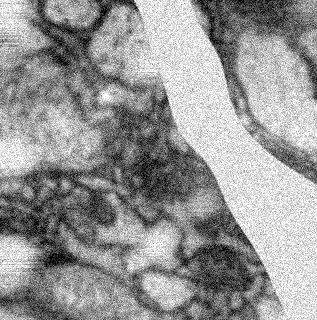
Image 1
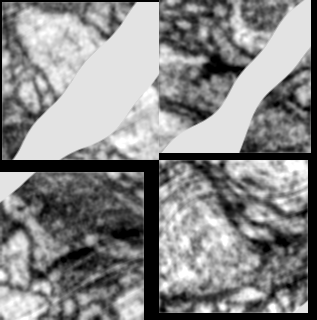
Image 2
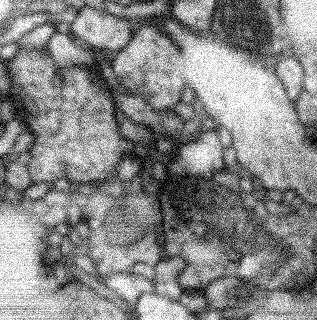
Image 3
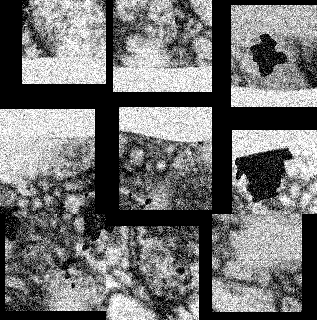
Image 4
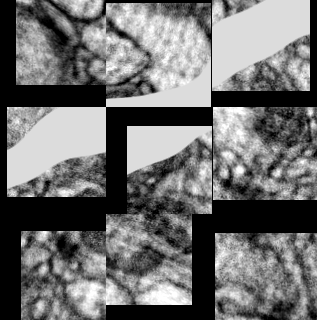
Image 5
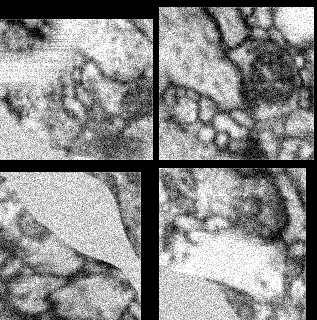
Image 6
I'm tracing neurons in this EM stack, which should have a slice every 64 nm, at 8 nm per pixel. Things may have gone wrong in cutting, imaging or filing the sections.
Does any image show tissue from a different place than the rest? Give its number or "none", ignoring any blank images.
none

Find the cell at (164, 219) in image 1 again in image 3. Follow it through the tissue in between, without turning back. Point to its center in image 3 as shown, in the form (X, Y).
(168, 271)

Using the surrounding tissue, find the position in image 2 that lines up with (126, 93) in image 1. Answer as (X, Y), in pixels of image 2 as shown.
(281, 218)

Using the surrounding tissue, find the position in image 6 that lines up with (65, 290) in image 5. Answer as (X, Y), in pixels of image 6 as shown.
(6, 287)

